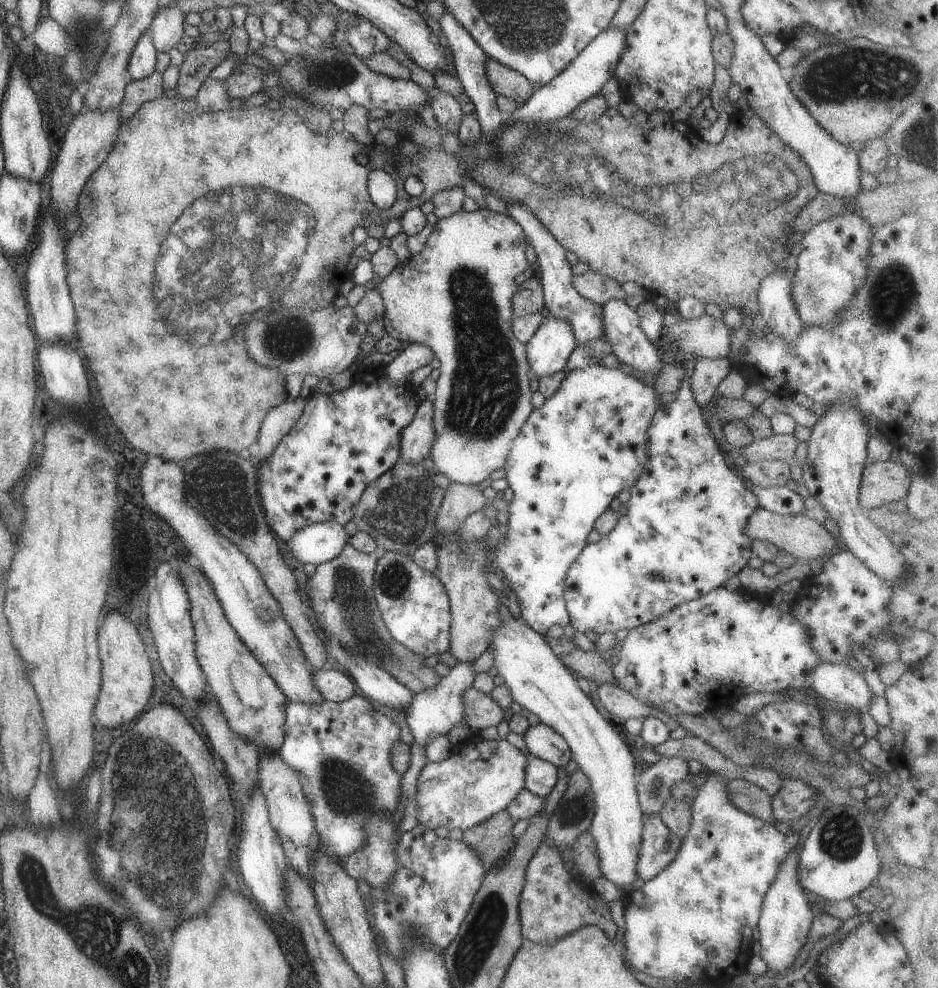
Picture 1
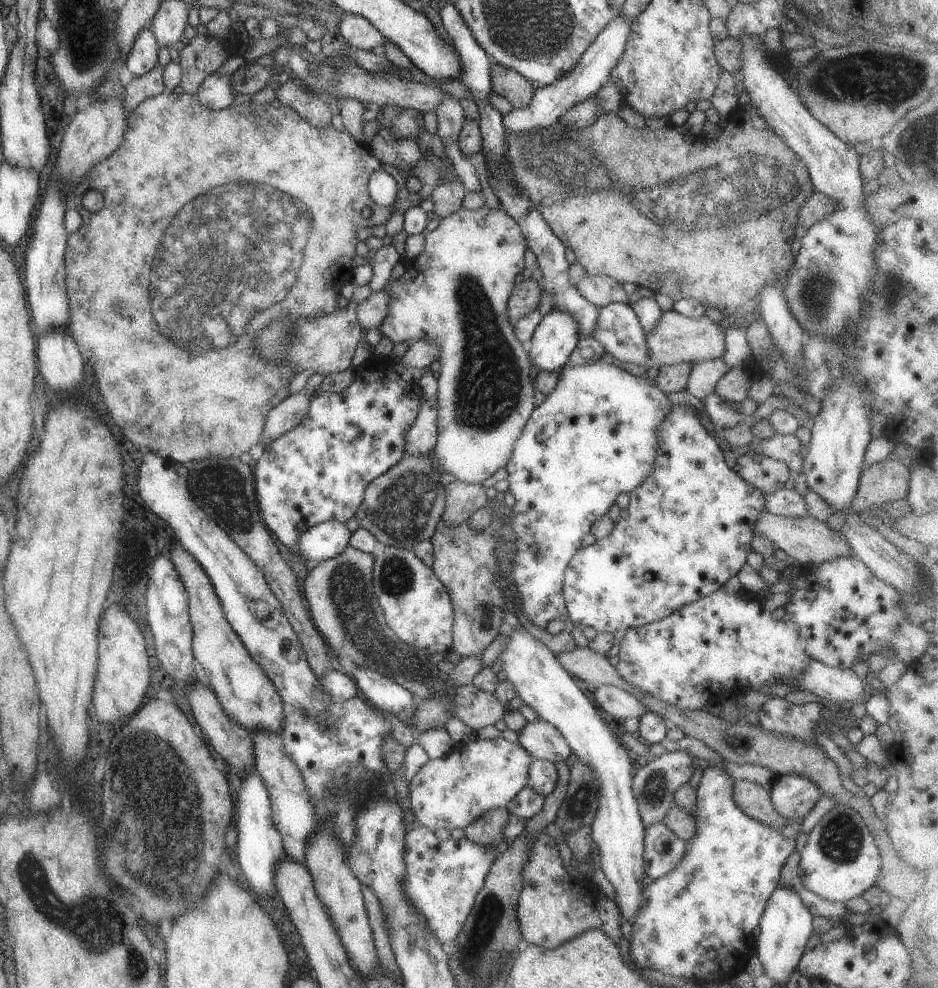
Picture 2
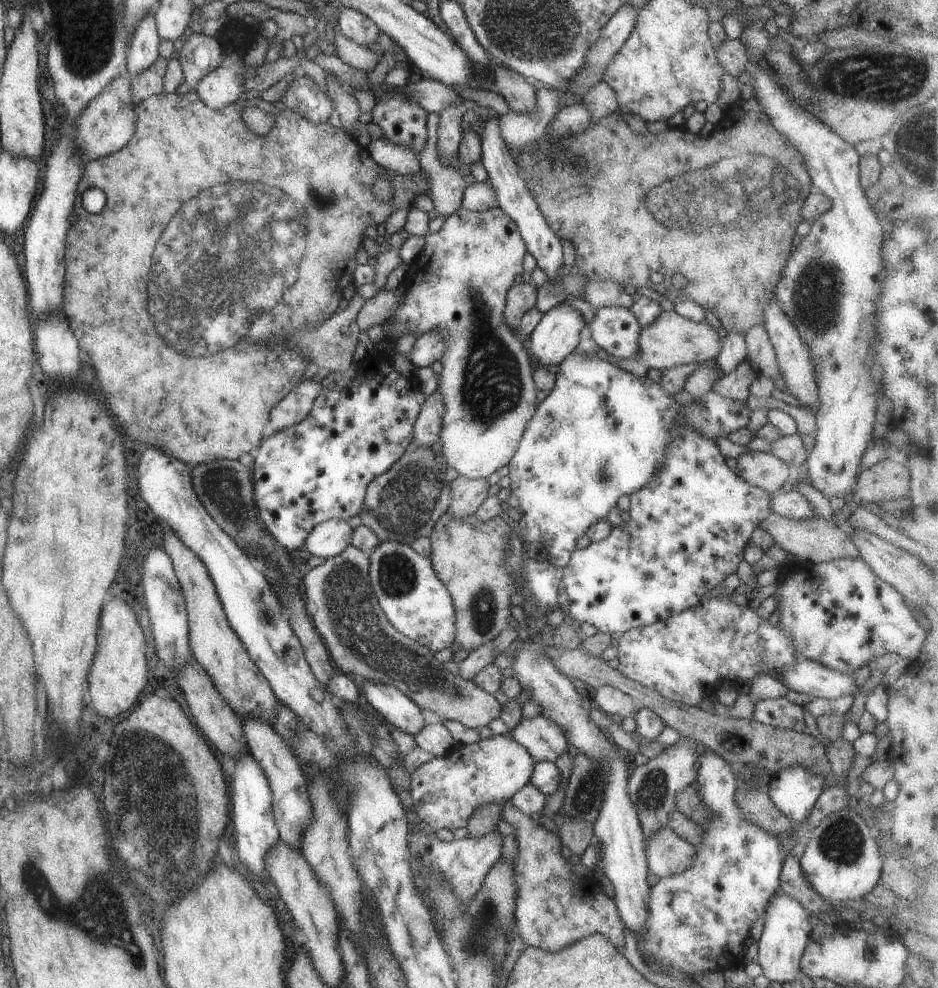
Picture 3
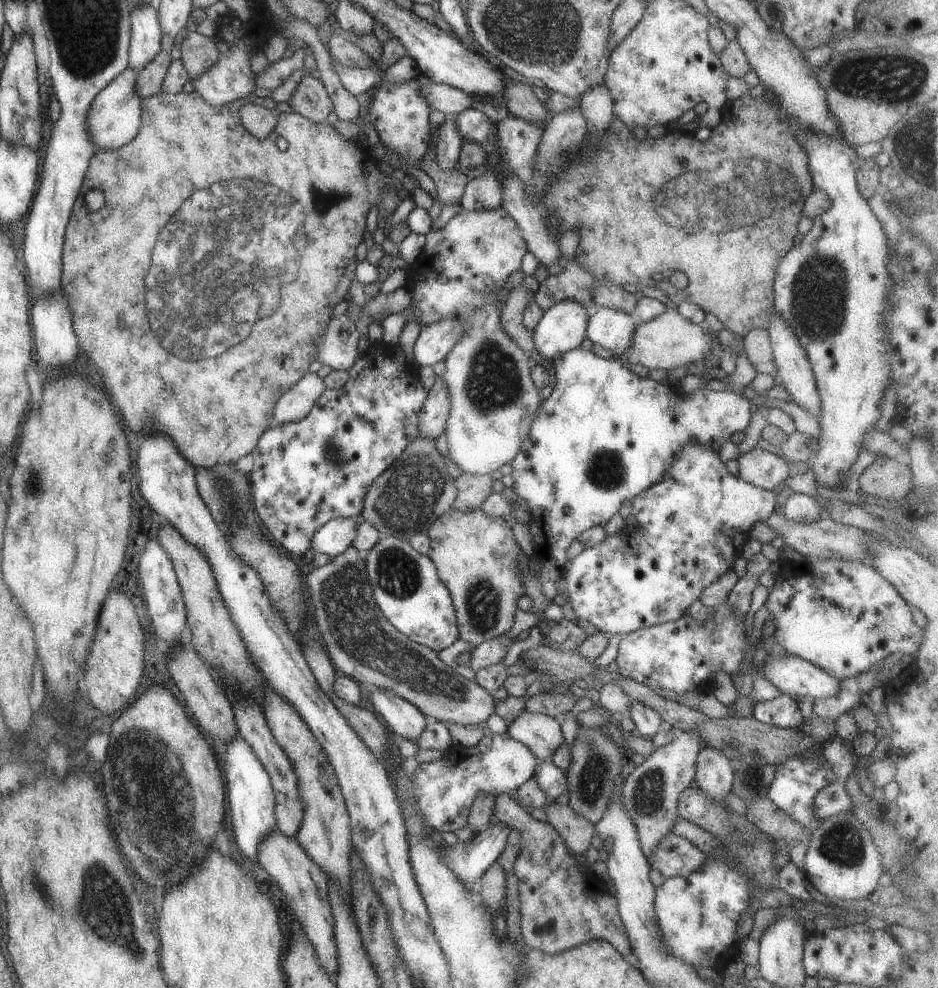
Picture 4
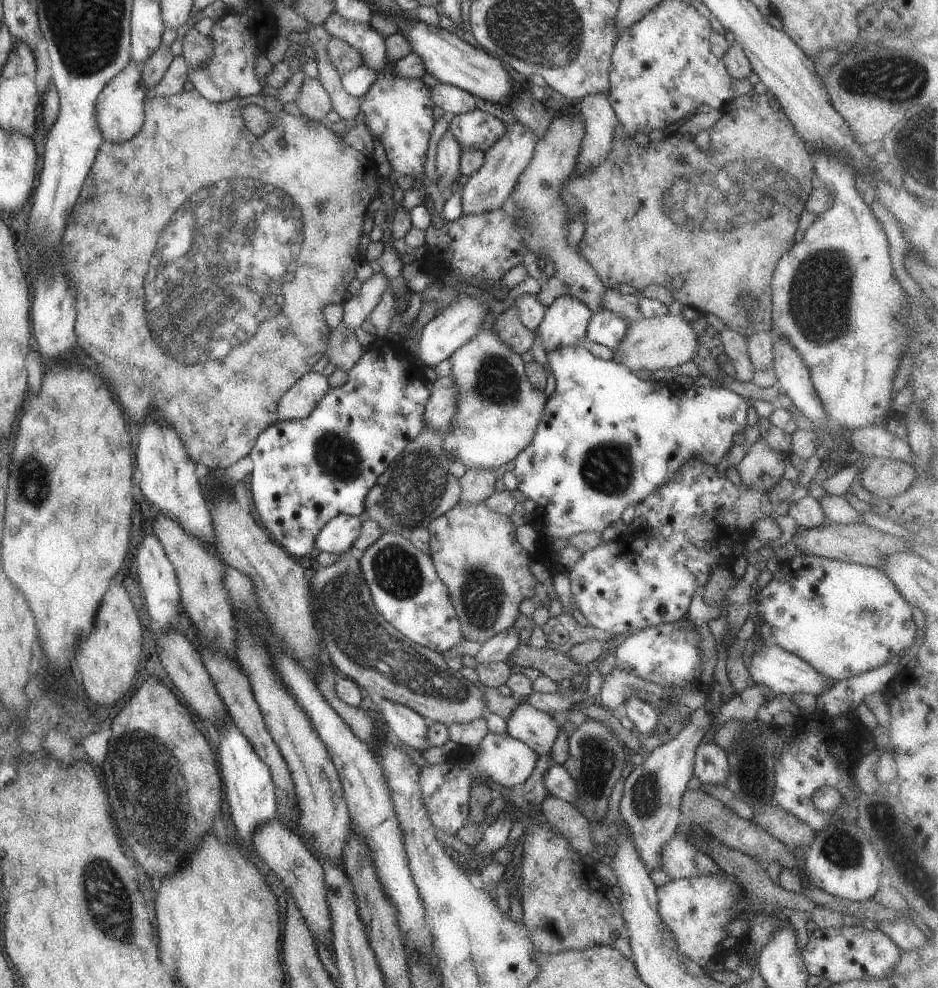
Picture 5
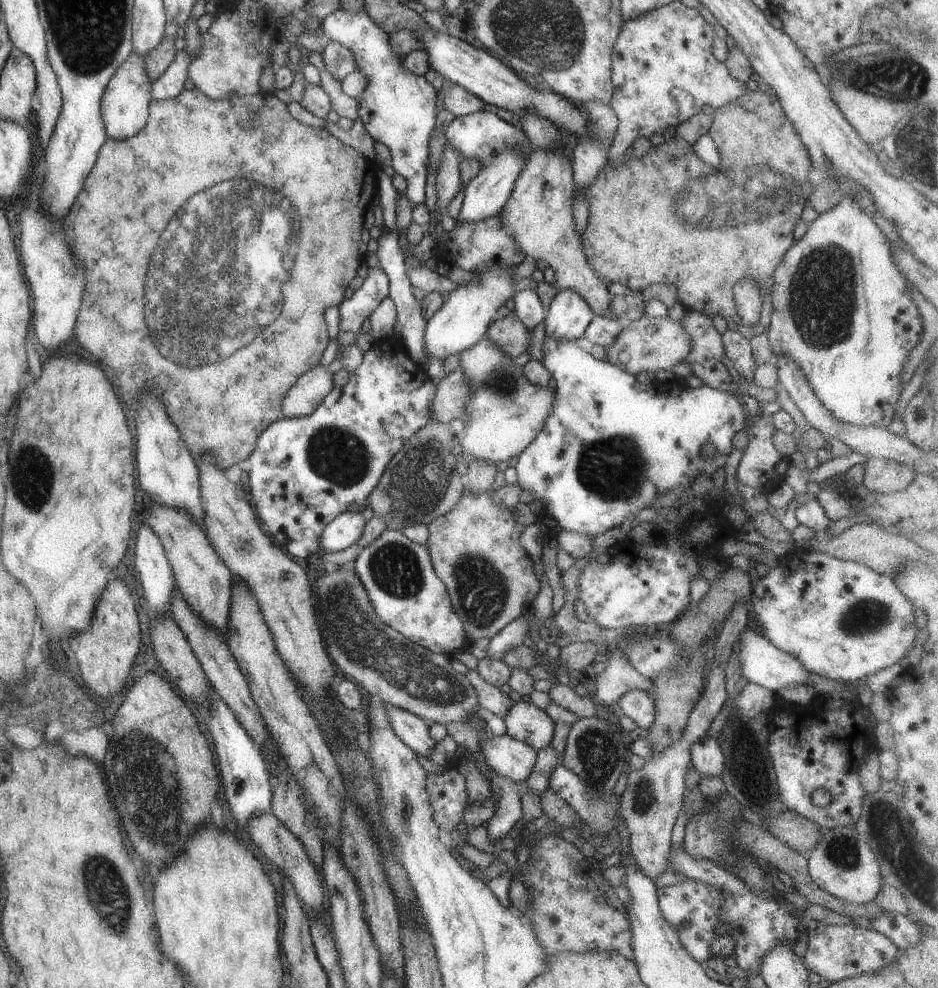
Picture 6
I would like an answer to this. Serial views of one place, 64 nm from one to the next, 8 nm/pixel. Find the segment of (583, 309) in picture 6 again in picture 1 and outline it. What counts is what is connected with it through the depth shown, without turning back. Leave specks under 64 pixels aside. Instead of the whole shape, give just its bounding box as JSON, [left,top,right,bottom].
[525,316,577,382]

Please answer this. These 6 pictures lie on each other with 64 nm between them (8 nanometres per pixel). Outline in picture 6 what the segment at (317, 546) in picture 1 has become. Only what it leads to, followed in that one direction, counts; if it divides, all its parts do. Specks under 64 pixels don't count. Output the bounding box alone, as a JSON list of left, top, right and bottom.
[319,512,367,553]

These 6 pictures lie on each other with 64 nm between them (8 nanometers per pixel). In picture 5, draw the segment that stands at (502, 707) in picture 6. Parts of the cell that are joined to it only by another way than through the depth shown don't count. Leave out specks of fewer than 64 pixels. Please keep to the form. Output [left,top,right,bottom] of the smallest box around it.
[458,666,527,721]

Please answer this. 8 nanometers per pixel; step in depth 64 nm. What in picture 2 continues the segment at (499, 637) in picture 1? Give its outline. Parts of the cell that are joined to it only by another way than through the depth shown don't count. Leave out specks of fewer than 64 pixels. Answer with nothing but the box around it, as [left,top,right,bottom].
[499,628,647,922]

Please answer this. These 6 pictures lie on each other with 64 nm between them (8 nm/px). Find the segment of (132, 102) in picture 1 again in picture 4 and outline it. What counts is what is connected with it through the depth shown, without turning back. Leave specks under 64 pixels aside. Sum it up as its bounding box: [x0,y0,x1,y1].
[135,51,173,99]

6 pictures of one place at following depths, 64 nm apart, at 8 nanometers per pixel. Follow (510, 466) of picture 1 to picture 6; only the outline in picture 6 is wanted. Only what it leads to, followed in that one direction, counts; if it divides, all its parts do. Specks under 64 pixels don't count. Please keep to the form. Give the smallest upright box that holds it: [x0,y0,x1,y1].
[516,337,747,537]

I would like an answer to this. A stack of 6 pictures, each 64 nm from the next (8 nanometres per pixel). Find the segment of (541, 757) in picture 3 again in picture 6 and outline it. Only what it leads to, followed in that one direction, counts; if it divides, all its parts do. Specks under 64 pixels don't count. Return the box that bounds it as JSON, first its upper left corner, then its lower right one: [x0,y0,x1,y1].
[503,699,556,753]

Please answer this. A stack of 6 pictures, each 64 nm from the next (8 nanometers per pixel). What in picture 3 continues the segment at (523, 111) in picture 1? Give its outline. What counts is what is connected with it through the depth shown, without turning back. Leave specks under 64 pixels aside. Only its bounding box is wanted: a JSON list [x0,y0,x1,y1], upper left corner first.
[500,4,640,156]

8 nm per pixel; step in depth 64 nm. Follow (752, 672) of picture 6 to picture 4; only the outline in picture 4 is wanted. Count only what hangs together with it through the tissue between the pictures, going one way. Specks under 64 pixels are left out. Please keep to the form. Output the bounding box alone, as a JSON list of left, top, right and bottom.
[757,655,841,698]

